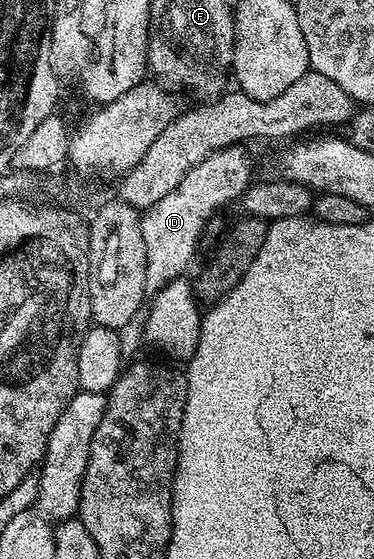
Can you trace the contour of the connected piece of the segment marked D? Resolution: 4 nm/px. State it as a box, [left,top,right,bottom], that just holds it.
[141,144,255,294]

